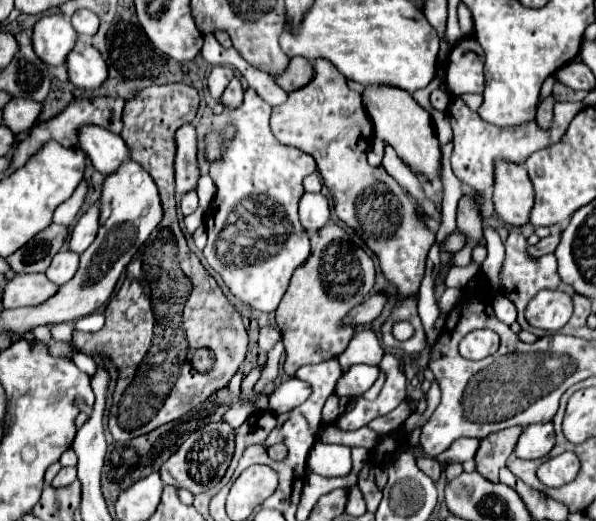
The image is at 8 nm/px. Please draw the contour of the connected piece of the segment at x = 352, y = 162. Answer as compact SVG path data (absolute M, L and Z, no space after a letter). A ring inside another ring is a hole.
M316 59L314 71L316 75L312 83L300 91L292 91L284 105L272 109L272 131L282 143L298 147L316 159L318 173L330 189L338 219L366 241L368 249L380 261L384 279L396 287L398 305L380 327L382 345L386 349L402 349L406 355L420 353L426 347L426 335L416 311L418 299L414 295L424 279L426 257L436 241L436 233L418 213L416 201L410 199L410 195L386 173L386 169L382 165L368 165L366 149L372 143L374 131L362 107L360 93L352 91L346 77L340 75L340 71L326 59ZM396 321L410 321L414 325L416 331L408 341L396 341L390 335L390 327Z

